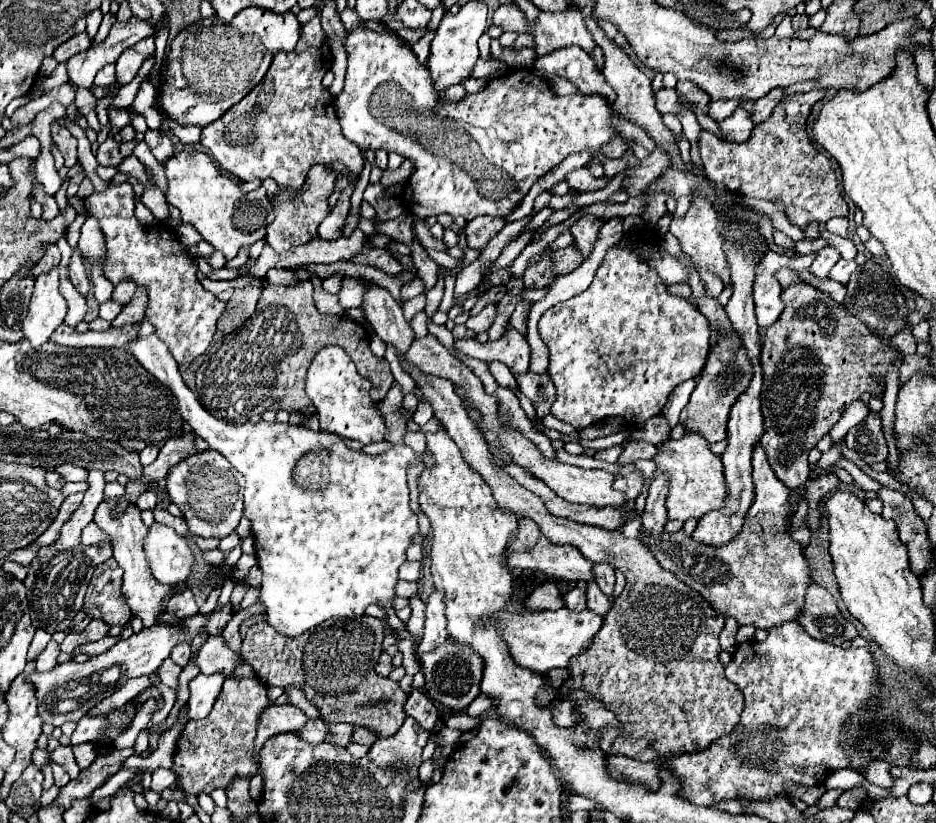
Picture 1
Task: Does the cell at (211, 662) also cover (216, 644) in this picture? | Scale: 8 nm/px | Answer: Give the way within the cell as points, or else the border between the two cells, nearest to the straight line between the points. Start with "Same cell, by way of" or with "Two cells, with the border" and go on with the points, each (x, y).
Same cell, by way of (212, 653)

